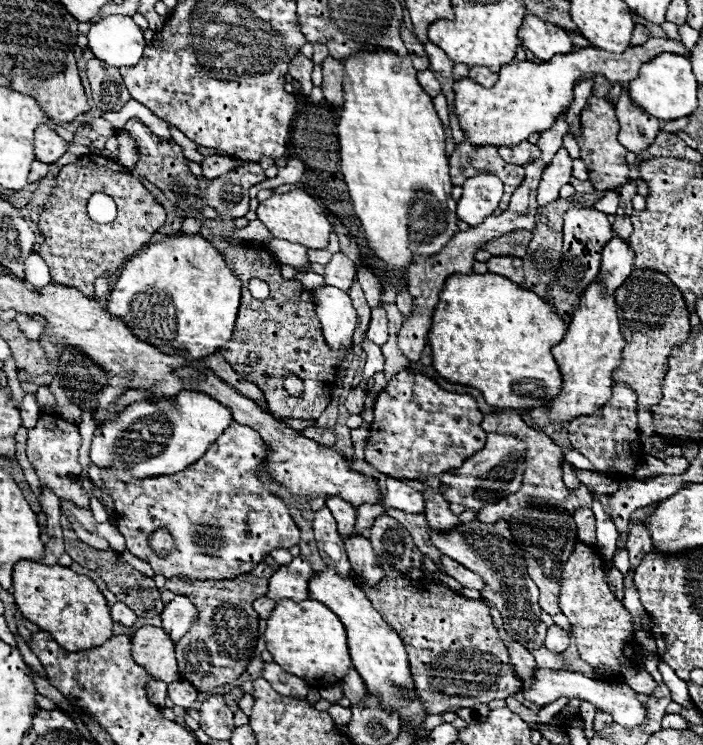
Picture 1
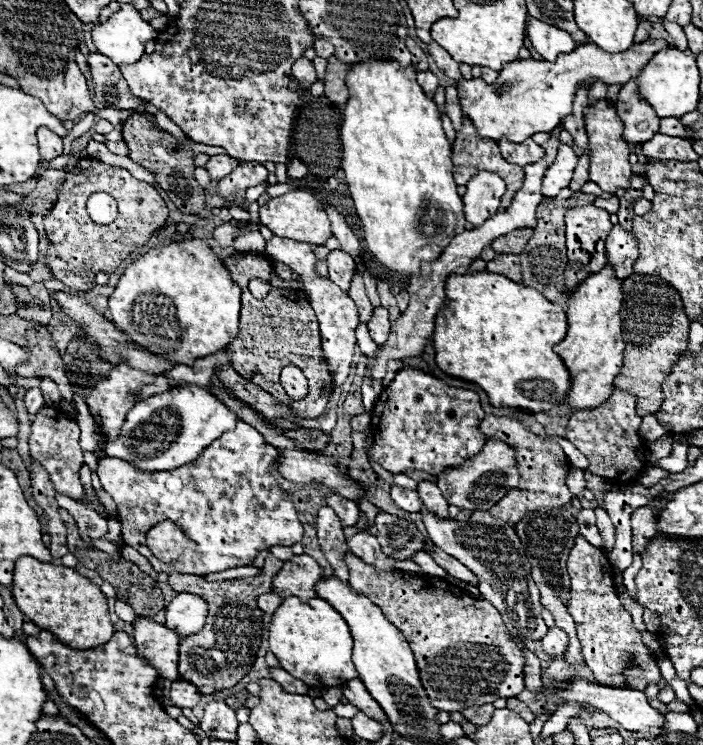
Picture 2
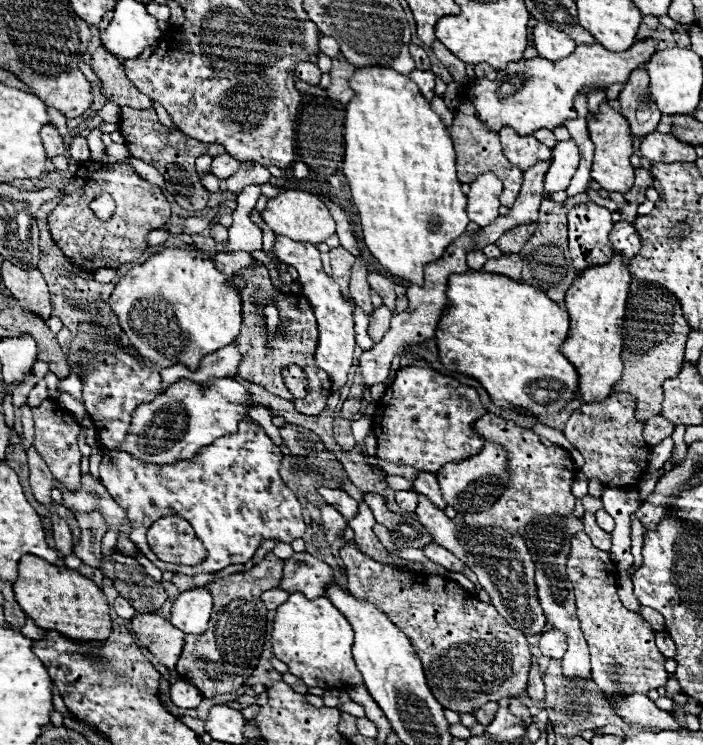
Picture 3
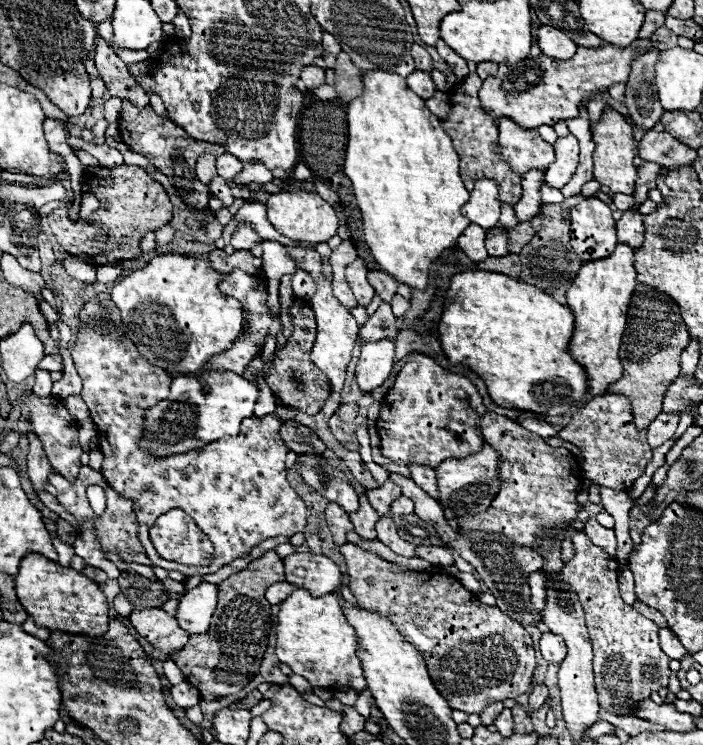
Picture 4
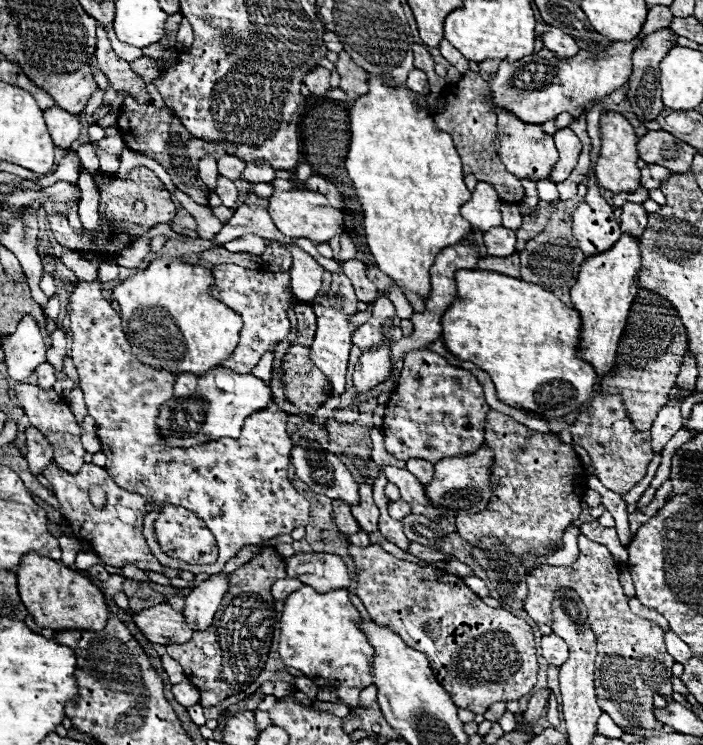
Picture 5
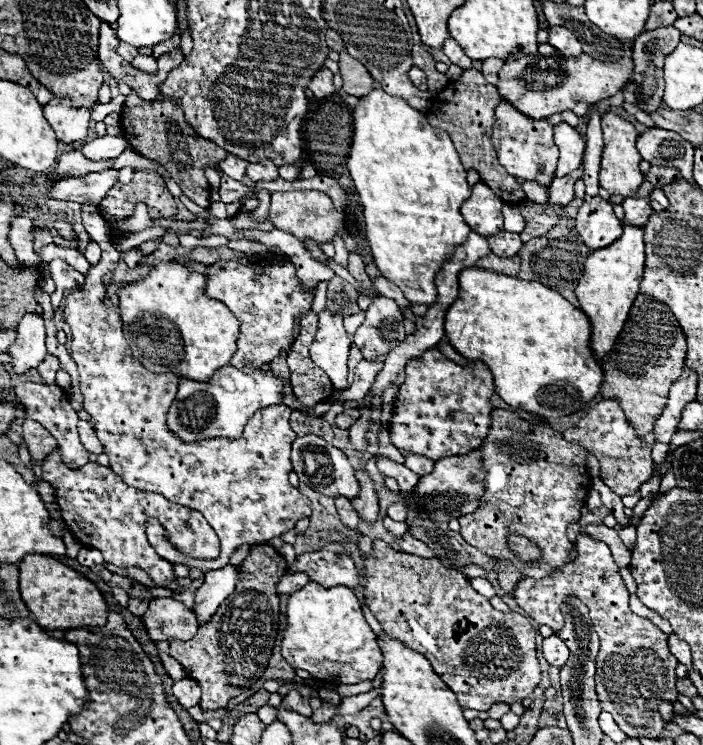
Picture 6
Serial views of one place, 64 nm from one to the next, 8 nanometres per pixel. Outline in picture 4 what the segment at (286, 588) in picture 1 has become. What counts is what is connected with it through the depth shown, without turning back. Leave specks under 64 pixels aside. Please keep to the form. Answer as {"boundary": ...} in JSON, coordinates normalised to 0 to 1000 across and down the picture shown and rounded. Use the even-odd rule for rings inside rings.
{"boundary":[[[441,741],[415,744],[415,746],[404,749],[404,760],[407,760],[407,779],[413,784],[421,784],[424,789],[441,792],[441,797],[467,797],[486,787],[486,768],[484,768],[481,757],[464,746],[452,746],[452,744],[441,744]]]}

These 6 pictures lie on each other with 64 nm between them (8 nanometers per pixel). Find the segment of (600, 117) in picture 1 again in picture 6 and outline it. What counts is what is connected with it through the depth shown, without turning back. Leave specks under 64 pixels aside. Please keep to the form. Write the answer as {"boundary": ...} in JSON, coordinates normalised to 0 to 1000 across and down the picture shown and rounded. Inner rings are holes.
{"boundary":[[[859,153],[856,156],[856,174],[859,174],[859,207],[856,207],[856,228],[853,228],[853,250],[865,255],[868,260],[885,260],[885,263],[905,263],[910,247],[916,244],[916,236],[910,231],[910,207],[905,201],[905,172],[882,158],[879,153]]]}

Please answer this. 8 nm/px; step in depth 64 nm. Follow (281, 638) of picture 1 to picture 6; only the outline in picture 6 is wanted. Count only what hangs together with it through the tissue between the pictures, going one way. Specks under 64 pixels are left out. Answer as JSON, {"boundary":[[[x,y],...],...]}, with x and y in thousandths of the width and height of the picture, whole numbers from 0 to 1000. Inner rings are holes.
{"boundary":[[[438,781],[430,792],[413,797],[407,827],[410,843],[401,859],[401,878],[418,897],[438,899],[452,913],[469,910],[478,918],[532,913],[532,907],[541,902],[543,872],[501,789],[461,789],[452,781]]]}

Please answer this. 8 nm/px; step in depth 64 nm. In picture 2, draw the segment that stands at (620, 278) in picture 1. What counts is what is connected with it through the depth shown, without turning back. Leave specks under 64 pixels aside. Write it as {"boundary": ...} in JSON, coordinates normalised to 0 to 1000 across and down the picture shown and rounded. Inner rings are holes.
{"boundary":[[[873,301],[862,319],[862,338],[865,338],[865,354],[876,357],[879,373],[893,373],[899,368],[899,357],[908,346],[908,330],[899,311],[888,309],[885,303]]]}

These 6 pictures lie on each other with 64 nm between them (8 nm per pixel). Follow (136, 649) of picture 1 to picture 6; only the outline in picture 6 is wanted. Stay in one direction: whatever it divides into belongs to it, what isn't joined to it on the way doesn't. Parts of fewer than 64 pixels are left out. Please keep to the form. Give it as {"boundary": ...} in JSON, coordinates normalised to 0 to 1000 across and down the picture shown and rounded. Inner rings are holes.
{"boundary":[[[219,803],[202,835],[216,859],[267,859],[282,846],[279,824],[248,803]]]}

